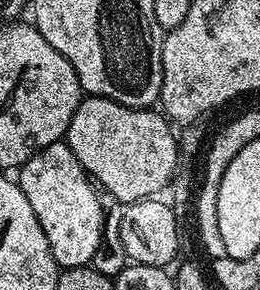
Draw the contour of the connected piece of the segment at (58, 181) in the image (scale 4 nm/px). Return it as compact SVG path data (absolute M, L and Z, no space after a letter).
M68 143L51 144L31 156L19 169L18 183L34 214L38 214L38 222L42 222L56 265L62 270L91 265L94 250L98 250L102 238L104 210L102 200L96 197L93 181L78 158L74 158Z

